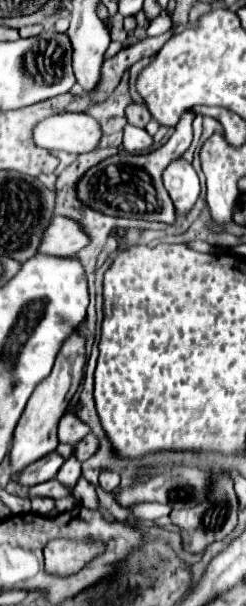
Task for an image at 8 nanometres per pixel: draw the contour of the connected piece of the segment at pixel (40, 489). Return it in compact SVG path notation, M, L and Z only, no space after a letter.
M49 479L45 483L39 483L35 487L29 489L29 499L35 497L53 497L53 499L61 499L71 495L71 489L65 489L65 485L61 485L57 479Z

